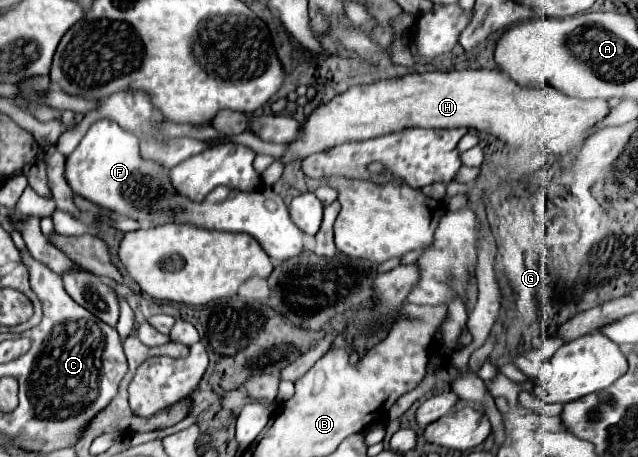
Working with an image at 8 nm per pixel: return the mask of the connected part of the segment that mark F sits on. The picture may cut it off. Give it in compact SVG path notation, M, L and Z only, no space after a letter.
M108 118L94 122L78 148L68 156L66 180L76 196L86 198L112 214L128 216L138 224L176 222L204 230L244 232L256 238L272 260L294 258L304 250L304 232L290 220L288 206L272 188L264 186L254 192L242 192L228 190L228 186L216 186L204 202L192 202L176 192L168 170L164 170L160 162L144 160L140 156L136 136Z

